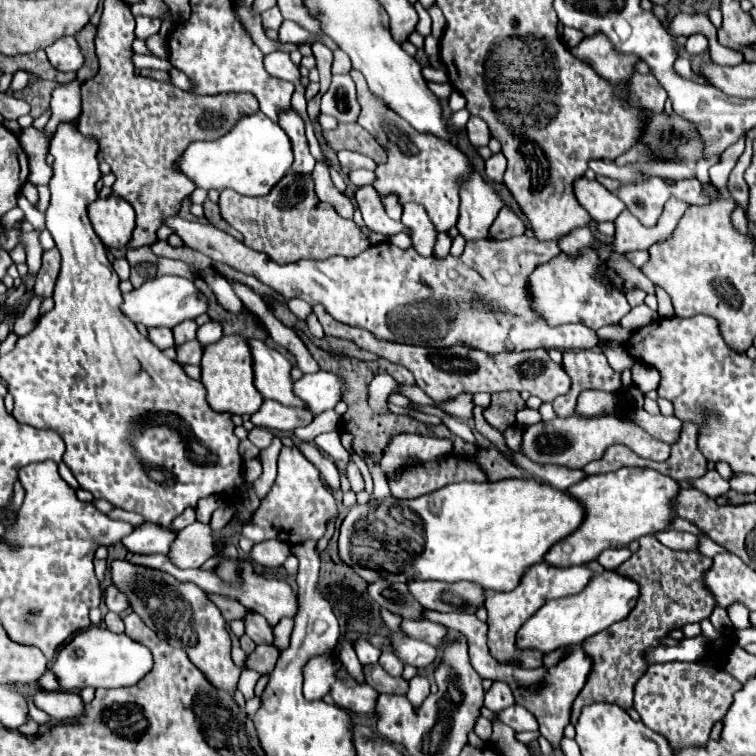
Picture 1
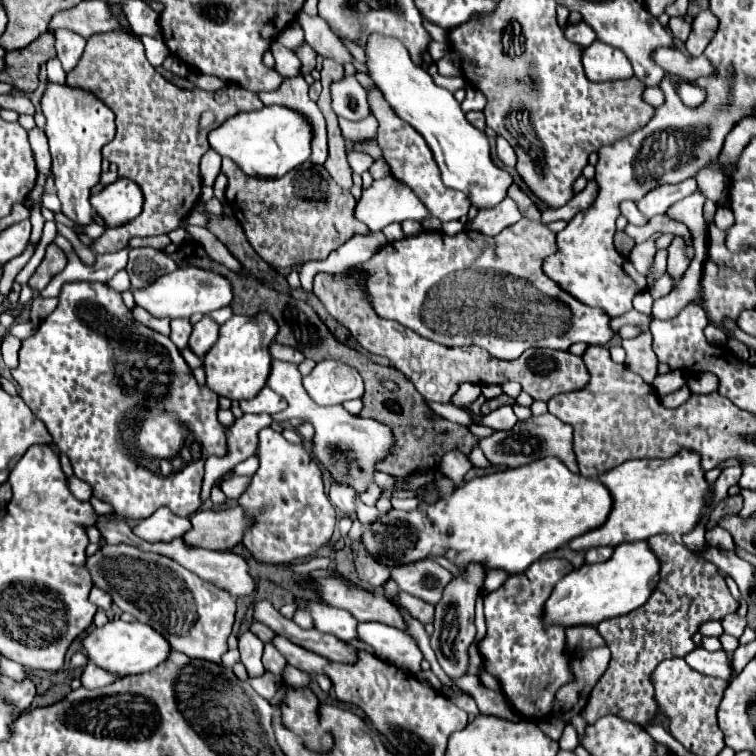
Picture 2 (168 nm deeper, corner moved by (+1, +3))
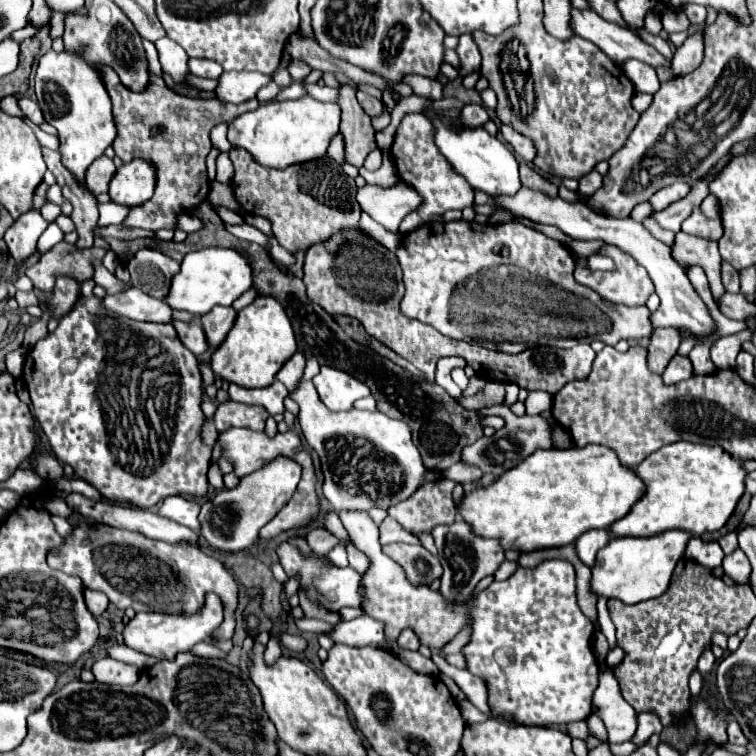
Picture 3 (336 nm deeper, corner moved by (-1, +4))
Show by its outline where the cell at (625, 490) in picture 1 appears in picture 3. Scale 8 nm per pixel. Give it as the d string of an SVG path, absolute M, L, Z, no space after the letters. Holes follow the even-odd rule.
M676 442L652 452L642 464L636 466L634 472L640 474L640 480L644 480L644 496L636 502L636 506L632 506L628 516L616 520L616 524L608 528L610 536L656 536L664 530L684 530L696 536L714 532L726 524L736 508L738 498L744 494L746 472L742 468L742 462L734 460L720 446Z

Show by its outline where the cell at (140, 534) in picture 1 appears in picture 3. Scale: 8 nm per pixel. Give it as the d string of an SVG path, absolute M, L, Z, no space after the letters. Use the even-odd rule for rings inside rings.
M172 496L172 498L166 498L162 502L158 516L164 516L168 520L176 520L178 524L184 524L184 526L192 528L194 532L198 532L198 528L200 528L198 512L200 512L200 504L196 500Z

